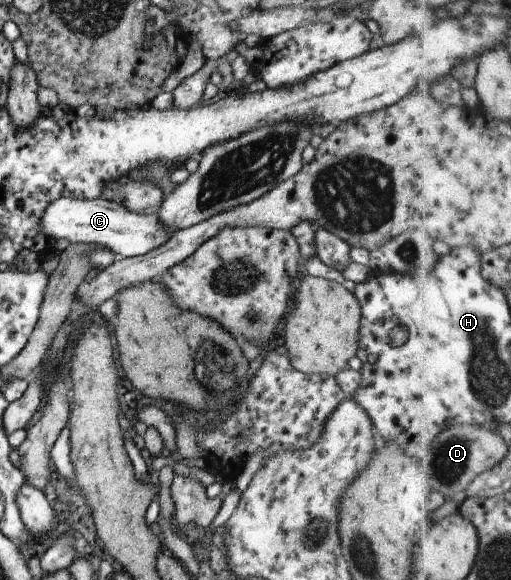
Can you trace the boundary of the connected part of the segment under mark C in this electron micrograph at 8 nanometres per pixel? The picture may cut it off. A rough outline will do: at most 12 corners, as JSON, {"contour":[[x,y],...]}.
{"contour":[[61,196],[41,231],[64,244],[95,243],[122,258],[174,233],[155,213],[102,198]]}

